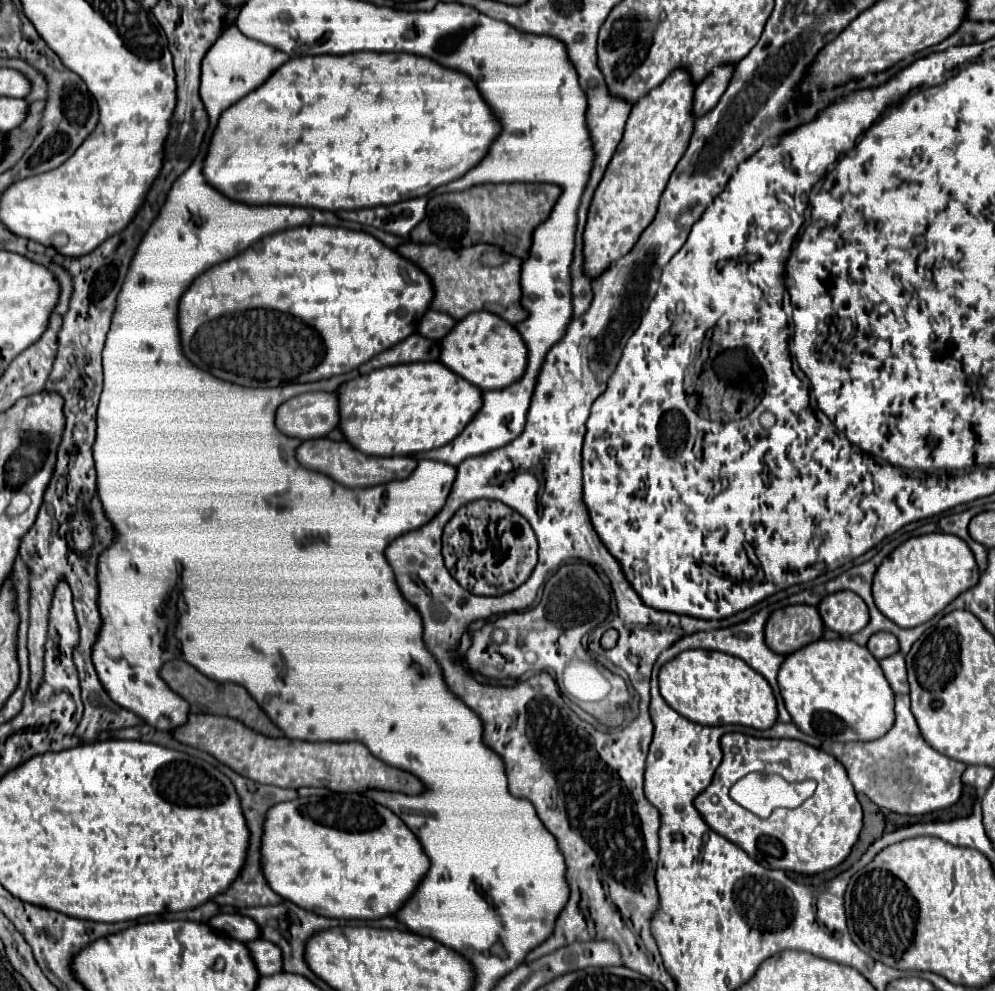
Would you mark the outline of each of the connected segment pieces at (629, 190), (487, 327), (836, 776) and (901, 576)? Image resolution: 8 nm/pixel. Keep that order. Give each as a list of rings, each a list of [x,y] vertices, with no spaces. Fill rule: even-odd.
[[[679,67],[661,85],[633,103],[621,145],[609,161],[609,167],[589,207],[583,237],[585,273],[589,277],[601,273],[601,269],[605,269],[609,261],[625,255],[639,239],[643,229],[653,221],[659,207],[659,197],[669,181],[669,175],[675,169],[677,161],[683,157],[693,135],[693,93],[695,83],[689,69]]]
[[[477,311],[461,319],[453,327],[453,333],[445,335],[441,341],[441,363],[483,391],[505,389],[519,381],[525,375],[527,357],[529,351],[519,331],[489,311]]]
[[[743,733],[723,735],[721,749],[723,761],[711,785],[695,799],[697,811],[715,833],[739,845],[751,859],[767,869],[815,875],[847,859],[859,839],[863,811],[845,767],[833,755],[795,739],[757,739]],[[751,771],[777,773],[793,783],[813,779],[817,781],[817,791],[797,809],[775,809],[771,817],[759,819],[729,799],[729,787]]]
[[[931,533],[905,541],[881,563],[873,579],[873,599],[879,611],[899,627],[917,627],[933,619],[937,613],[941,613],[955,597],[975,587],[977,581],[979,581],[979,567],[967,543],[955,535]]]

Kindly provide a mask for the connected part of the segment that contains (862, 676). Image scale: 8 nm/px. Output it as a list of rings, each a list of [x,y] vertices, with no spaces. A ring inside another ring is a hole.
[[[821,639],[785,657],[779,689],[795,725],[821,741],[875,741],[895,723],[895,693],[879,661],[853,639]]]

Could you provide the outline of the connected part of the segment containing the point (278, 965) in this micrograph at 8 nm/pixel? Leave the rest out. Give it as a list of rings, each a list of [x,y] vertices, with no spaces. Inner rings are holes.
[[[257,939],[249,943],[249,951],[253,951],[253,961],[257,961],[257,971],[261,975],[275,975],[283,971],[283,953],[275,943]]]

